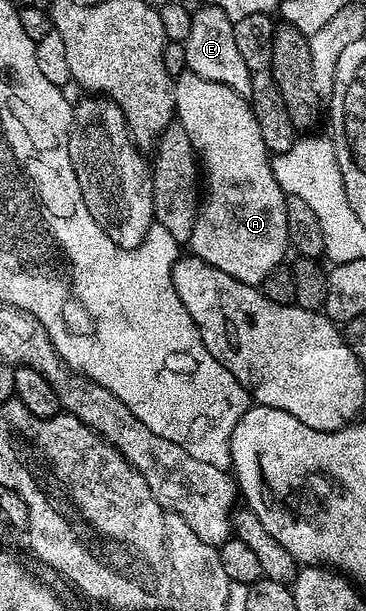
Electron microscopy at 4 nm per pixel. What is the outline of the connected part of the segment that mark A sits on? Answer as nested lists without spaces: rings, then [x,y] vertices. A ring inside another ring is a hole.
[[[187,71],[181,73],[174,83],[174,112],[177,124],[182,126],[192,143],[204,178],[204,192],[200,197],[196,227],[192,227],[188,242],[189,252],[204,259],[204,263],[212,263],[212,267],[220,267],[224,275],[240,279],[240,283],[261,286],[262,280],[285,262],[282,260],[288,254],[290,240],[287,196],[282,192],[280,183],[276,183],[276,175],[272,175],[272,155],[264,147],[260,123],[256,123],[250,102],[230,87],[224,87],[224,83],[212,83],[212,79],[202,79],[200,75]]]

